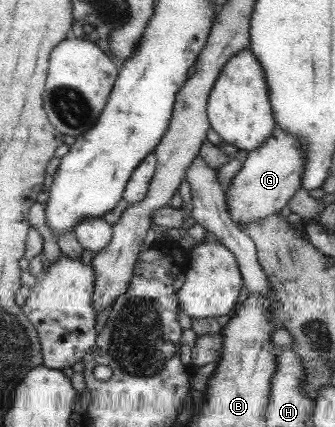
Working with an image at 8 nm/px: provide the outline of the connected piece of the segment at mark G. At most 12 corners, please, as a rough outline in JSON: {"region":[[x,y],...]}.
{"region":[[275,129],[224,188],[239,230],[300,190],[306,156]]}

